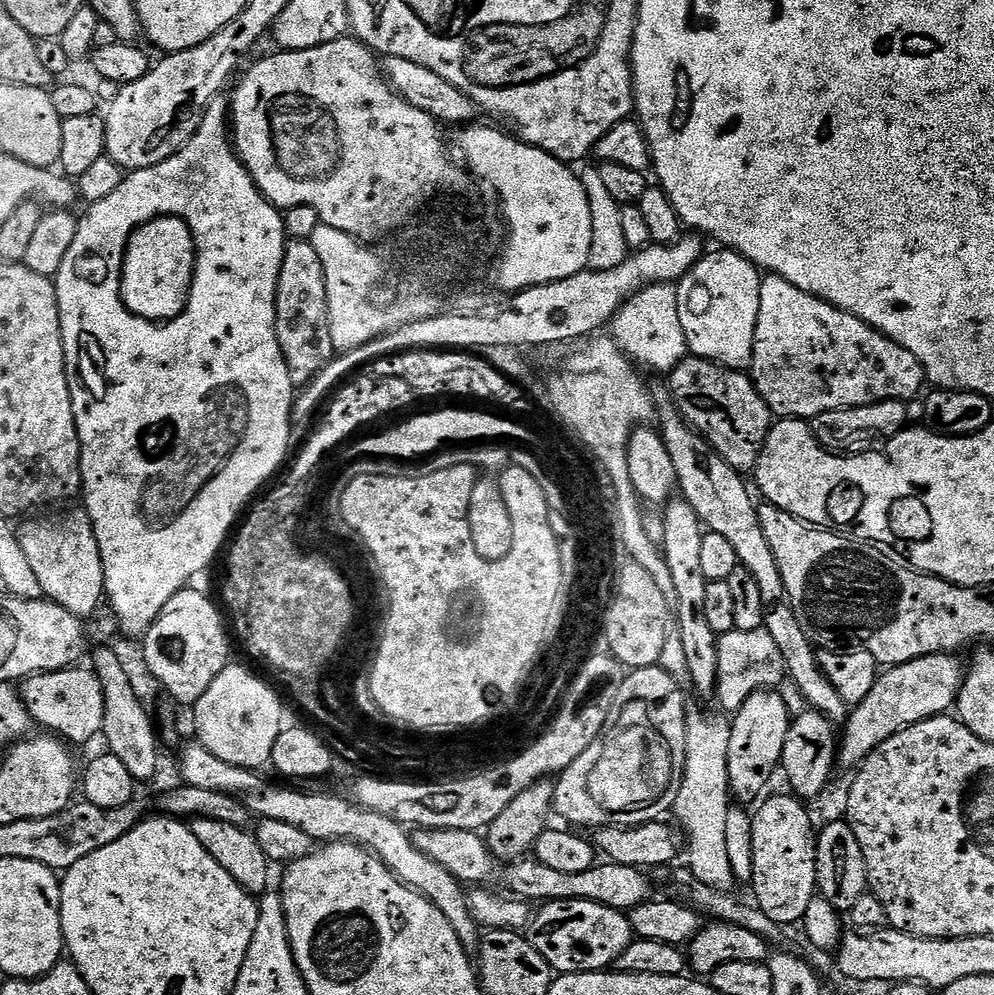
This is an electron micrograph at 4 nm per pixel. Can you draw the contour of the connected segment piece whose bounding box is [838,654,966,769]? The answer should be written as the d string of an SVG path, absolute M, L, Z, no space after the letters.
M952 654L938 656L923 656L905 664L893 664L887 670L881 671L876 677L874 690L862 698L862 702L851 709L847 717L848 725L842 728L842 747L838 752L841 765L855 769L867 760L882 742L890 739L895 732L908 728L931 716L942 716L948 708L957 703L961 685L966 675L965 669L960 669L957 657Z

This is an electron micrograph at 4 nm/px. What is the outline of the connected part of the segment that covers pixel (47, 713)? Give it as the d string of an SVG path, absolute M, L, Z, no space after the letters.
M73 666L61 668L58 672L38 672L35 676L27 677L22 684L22 701L27 715L29 712L44 727L41 729L73 745L84 744L103 733L104 695L100 680L91 667Z

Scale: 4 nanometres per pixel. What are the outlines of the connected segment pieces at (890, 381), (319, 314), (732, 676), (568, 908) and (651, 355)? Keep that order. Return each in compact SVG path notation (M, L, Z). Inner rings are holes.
M771 274L760 281L758 326L754 330L750 375L753 386L758 394L762 394L773 417L807 421L823 412L865 408L867 404L877 404L883 400L915 400L925 391L926 385L922 362L910 350L884 336L862 318L836 308L806 290L798 290L798 286L786 282L786 278Z
M307 239L293 244L291 241L284 250L276 287L276 337L293 385L307 384L332 361L334 349L322 262L318 262L318 253Z
M763 626L752 631L740 629L730 631L717 639L716 649L718 650L718 675L714 696L715 699L720 699L725 713L736 713L750 694L775 689L786 678L787 668L782 652L774 644L774 638L770 638L767 628Z
M550 900L543 905L540 913L531 917L526 929L528 941L546 958L553 973L567 974L569 972L602 972L611 969L616 960L630 946L634 939L632 924L627 915L619 908L602 906L589 900Z
M654 284L644 288L620 308L612 320L612 338L633 363L664 372L672 371L687 357L685 331L678 314L677 287Z

